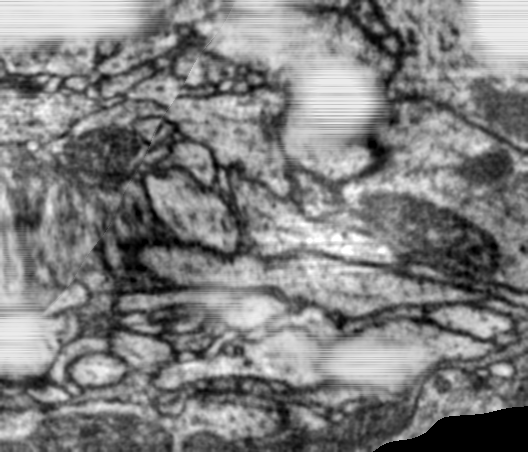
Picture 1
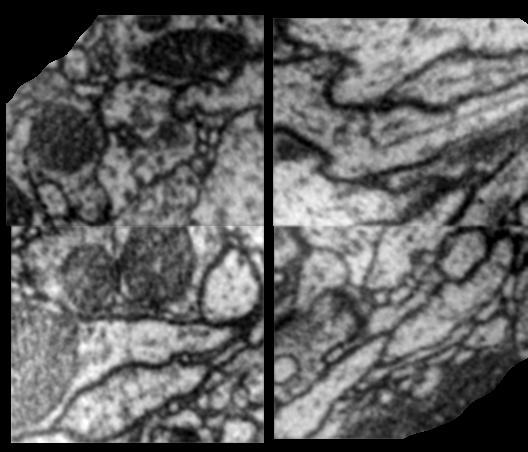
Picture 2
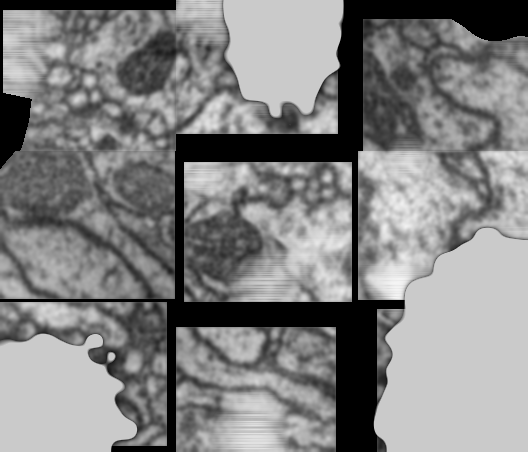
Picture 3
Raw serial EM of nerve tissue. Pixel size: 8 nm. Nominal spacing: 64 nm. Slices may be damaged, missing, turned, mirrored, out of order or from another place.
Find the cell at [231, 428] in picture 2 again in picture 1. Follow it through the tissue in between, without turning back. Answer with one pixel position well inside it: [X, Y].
[94, 369]

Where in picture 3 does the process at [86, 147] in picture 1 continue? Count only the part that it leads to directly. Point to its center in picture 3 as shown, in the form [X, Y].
[231, 243]

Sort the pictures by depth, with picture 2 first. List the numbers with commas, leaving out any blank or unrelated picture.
2, 3, 1

